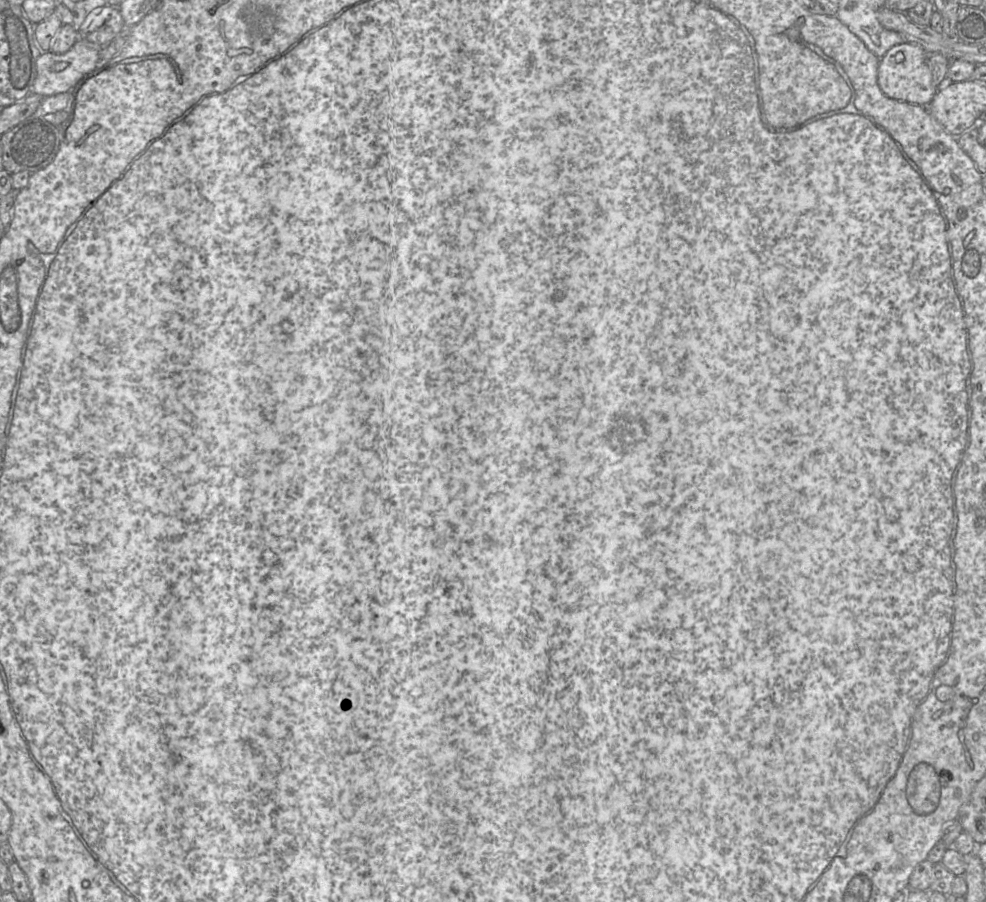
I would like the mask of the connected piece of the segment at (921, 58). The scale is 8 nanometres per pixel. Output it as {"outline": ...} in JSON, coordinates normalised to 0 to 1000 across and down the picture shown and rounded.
{"outline":[[[917,47],[906,51],[892,64],[890,94],[903,109],[941,120],[951,98],[947,94],[945,80],[940,70],[941,60],[931,50]]]}

